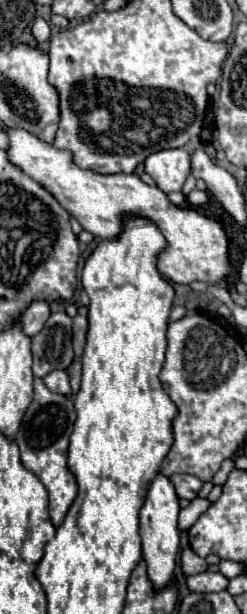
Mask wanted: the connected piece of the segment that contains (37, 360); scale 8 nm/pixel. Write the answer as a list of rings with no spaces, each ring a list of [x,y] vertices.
[[[53,312],[43,330],[33,336],[33,374],[43,378],[51,370],[67,368],[73,362],[71,318],[65,312]]]

